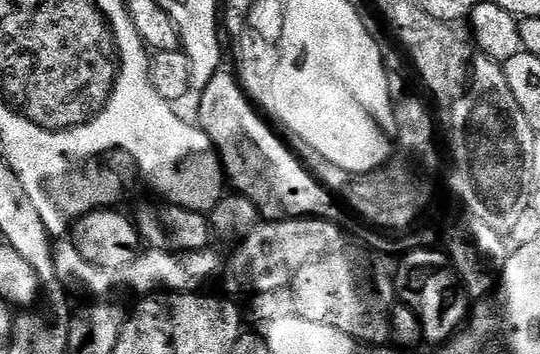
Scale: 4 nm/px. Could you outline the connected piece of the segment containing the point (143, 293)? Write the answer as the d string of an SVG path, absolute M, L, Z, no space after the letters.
M59 238L52 243L51 254L53 266L57 270L59 283L68 289L80 288L88 292L91 298L107 298L114 288L128 288L136 292L136 297L146 298L152 294L165 292L194 292L202 293L203 288L211 279L222 273L225 263L224 257L214 252L214 247L208 246L201 250L189 250L188 252L170 252L169 250L157 250L148 247L140 251L133 262L120 268L107 266L93 266L93 262L85 262L77 250L77 246L69 238Z

